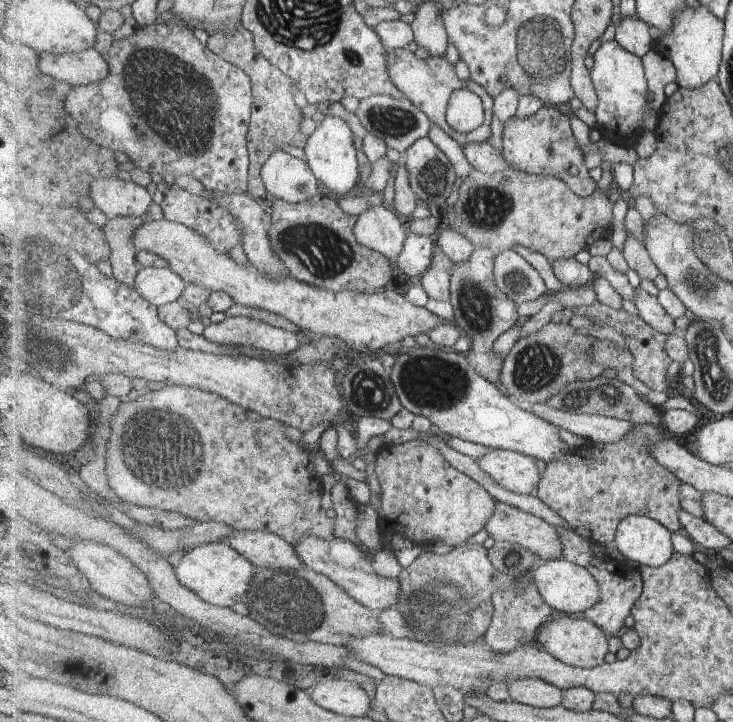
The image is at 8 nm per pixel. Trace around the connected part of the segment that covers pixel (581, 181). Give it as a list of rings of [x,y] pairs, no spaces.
[[[545,105],[537,114],[529,118],[519,118],[517,114],[502,124],[502,151],[511,169],[532,175],[551,174],[565,181],[571,190],[583,197],[597,192],[597,184],[585,166],[585,158],[577,146],[569,116],[561,114],[556,106]]]

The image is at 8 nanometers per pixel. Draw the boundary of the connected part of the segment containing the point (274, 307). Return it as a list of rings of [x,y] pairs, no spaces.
[[[165,218],[147,220],[139,226],[135,230],[133,244],[138,251],[146,250],[167,260],[170,269],[186,283],[203,285],[211,291],[225,291],[234,298],[235,303],[281,314],[295,322],[305,334],[312,334],[312,337],[333,336],[345,340],[349,344],[348,352],[352,356],[371,356],[372,353],[375,356],[381,353],[382,348],[397,351],[403,338],[433,332],[444,321],[426,306],[418,307],[411,304],[407,297],[395,292],[391,286],[383,292],[346,290],[336,293],[299,282],[291,276],[267,278],[250,262],[247,266],[235,264],[227,252],[220,251],[198,231]]]

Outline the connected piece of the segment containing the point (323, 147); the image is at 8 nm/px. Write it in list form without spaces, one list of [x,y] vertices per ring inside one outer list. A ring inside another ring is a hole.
[[[334,115],[324,116],[318,122],[314,133],[309,137],[306,146],[303,148],[309,166],[314,170],[319,181],[329,190],[331,195],[343,197],[353,195],[360,191],[359,184],[359,160],[357,160],[357,148],[353,144],[353,130],[343,118]]]

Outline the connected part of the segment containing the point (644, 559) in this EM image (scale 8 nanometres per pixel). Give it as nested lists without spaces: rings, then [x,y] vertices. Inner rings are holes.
[[[629,515],[619,524],[616,546],[629,560],[640,565],[662,567],[674,557],[673,533],[663,523],[647,515]]]

